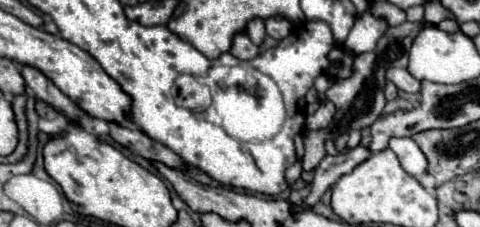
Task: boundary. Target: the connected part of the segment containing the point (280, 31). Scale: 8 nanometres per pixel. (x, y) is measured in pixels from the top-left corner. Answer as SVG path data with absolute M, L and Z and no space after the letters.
M272 16L272 18L268 18L264 24L266 24L268 36L272 36L272 38L276 38L276 40L286 38L286 36L290 34L290 30L292 30L290 20L286 20L286 18L282 18L282 16Z

